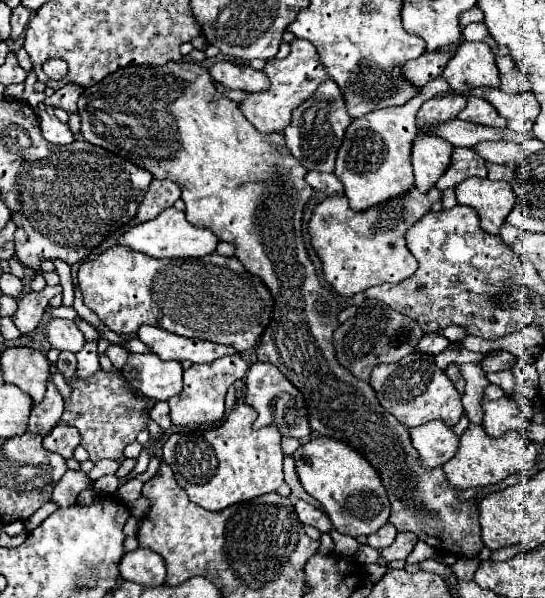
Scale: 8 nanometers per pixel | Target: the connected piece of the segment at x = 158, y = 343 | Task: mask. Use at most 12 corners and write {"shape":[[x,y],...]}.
{"shape":[[156,326],[140,338],[160,360],[214,362],[234,356],[232,346],[192,340]]}

